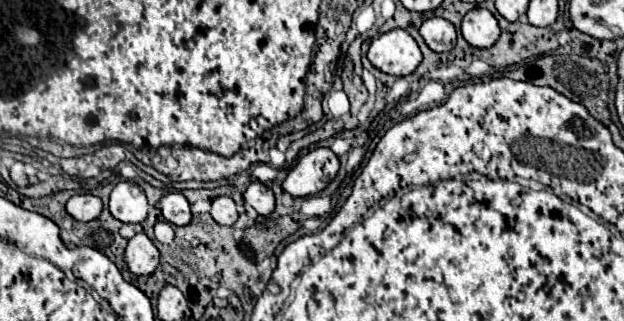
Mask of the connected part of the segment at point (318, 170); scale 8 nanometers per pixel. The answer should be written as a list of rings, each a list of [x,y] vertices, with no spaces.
[[[317,147],[297,161],[283,181],[283,189],[293,197],[307,197],[323,191],[339,171],[337,155],[327,147]]]

